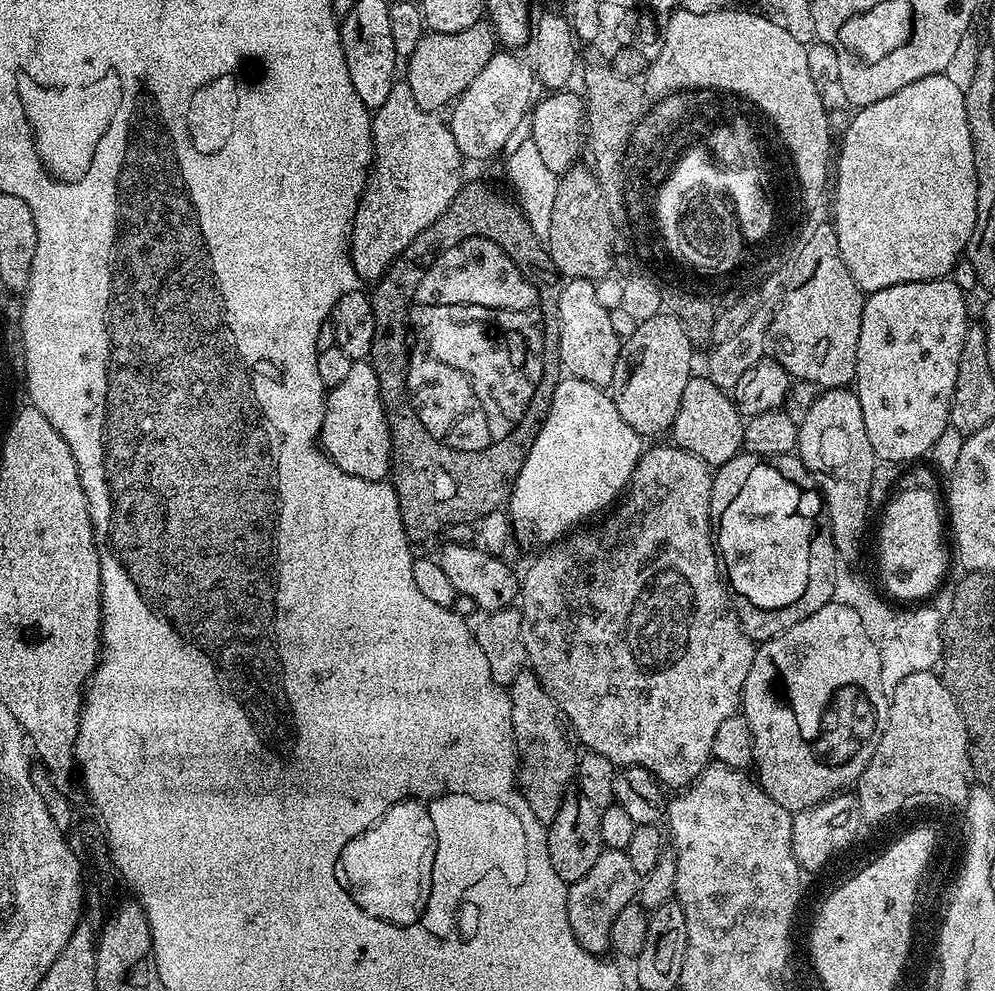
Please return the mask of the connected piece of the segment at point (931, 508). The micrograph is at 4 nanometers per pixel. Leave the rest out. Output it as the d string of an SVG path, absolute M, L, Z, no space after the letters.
M906 490L905 492L897 491L895 495L891 497L883 505L882 511L884 511L884 517L880 520L880 533L876 536L876 568L880 571L880 578L878 577L879 583L884 583L884 588L889 592L892 596L897 596L900 600L916 600L912 602L920 602L923 596L931 597L933 593L940 588L941 584L943 584L945 575L949 571L950 567L950 552L946 547L946 524L942 519L942 504L936 501L938 498L936 492L931 492L930 490Z

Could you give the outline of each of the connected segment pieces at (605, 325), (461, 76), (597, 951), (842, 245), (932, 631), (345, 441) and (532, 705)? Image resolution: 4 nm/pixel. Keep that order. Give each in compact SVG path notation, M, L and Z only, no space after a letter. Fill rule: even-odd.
M568 280L558 298L560 319L560 363L567 375L582 382L607 389L614 378L614 362L618 362L621 337L612 325L613 313L598 302L595 283L591 280Z
M484 20L455 34L428 32L407 57L408 66L404 78L418 106L428 112L438 112L446 104L451 105L459 99L461 93L488 64L495 51L495 33Z
M604 848L598 862L594 862L594 866L590 866L590 870L586 870L582 878L568 885L566 914L570 930L574 930L574 938L580 943L582 950L603 957L611 949L610 926L614 918L618 918L622 906L637 899L640 881L641 877L637 876L625 849Z
M941 74L922 78L918 82L910 82L910 86L902 86L902 90L890 94L890 98L882 98L882 102L874 102L870 106L859 109L844 132L844 141L841 144L839 141L838 159L834 164L834 188L836 184L834 223L838 234L838 250L846 262L846 270L850 270L850 278L854 278L854 282L865 294L886 290L890 286L899 284L947 277L951 273L948 271L955 266L956 259L959 256L961 259L965 255L968 239L976 221L976 163L970 126L966 122L964 88L956 85L950 77L951 75Z
M826 532L822 537L832 551L832 576L833 589L831 594L832 602L840 605L846 605L862 620L862 626L865 627L866 634L870 640L879 645L881 639L876 634L876 624L886 626L884 640L890 644L889 657L893 660L898 660L904 672L930 672L933 671L944 659L944 649L940 646L940 622L938 614L932 606L920 608L924 606L916 606L914 610L904 610L898 612L893 605L882 600L878 593L872 598L875 593L868 592L866 586L860 580L860 574L853 571L853 568L847 561L841 559L837 554L835 546L835 538L833 532ZM878 614L886 614L886 616L878 616Z
M367 359L353 360L345 380L330 389L330 396L340 400L340 433L336 436L336 445L330 449L331 455L338 458L339 466L346 474L367 480L384 480L392 471L392 433L388 431L388 419L380 401L378 374L371 363Z
M525 670L518 674L518 678L514 678L514 682L507 685L506 691L510 698L512 737L516 743L518 787L526 798L526 806L534 810L534 818L550 826L576 775L578 744L574 739L572 724L566 714L558 710L558 702L554 702L554 698L546 694L542 682L538 682L532 671Z

